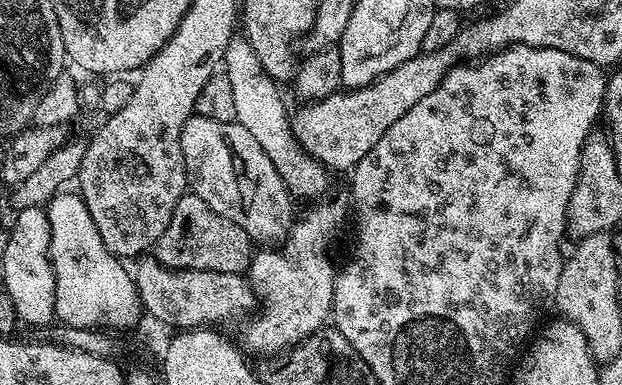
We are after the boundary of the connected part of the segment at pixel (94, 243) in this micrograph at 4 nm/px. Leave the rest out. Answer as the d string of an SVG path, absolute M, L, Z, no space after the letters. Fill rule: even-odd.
M61 192L47 203L48 223L50 224L50 248L48 258L52 261L54 272L54 296L56 297L56 318L61 323L74 328L94 330L107 328L112 332L123 332L142 318L140 293L136 291L135 281L116 282L116 274L112 270L100 270L100 254L102 247L98 228L94 228L94 216L86 208L84 199L79 193Z

